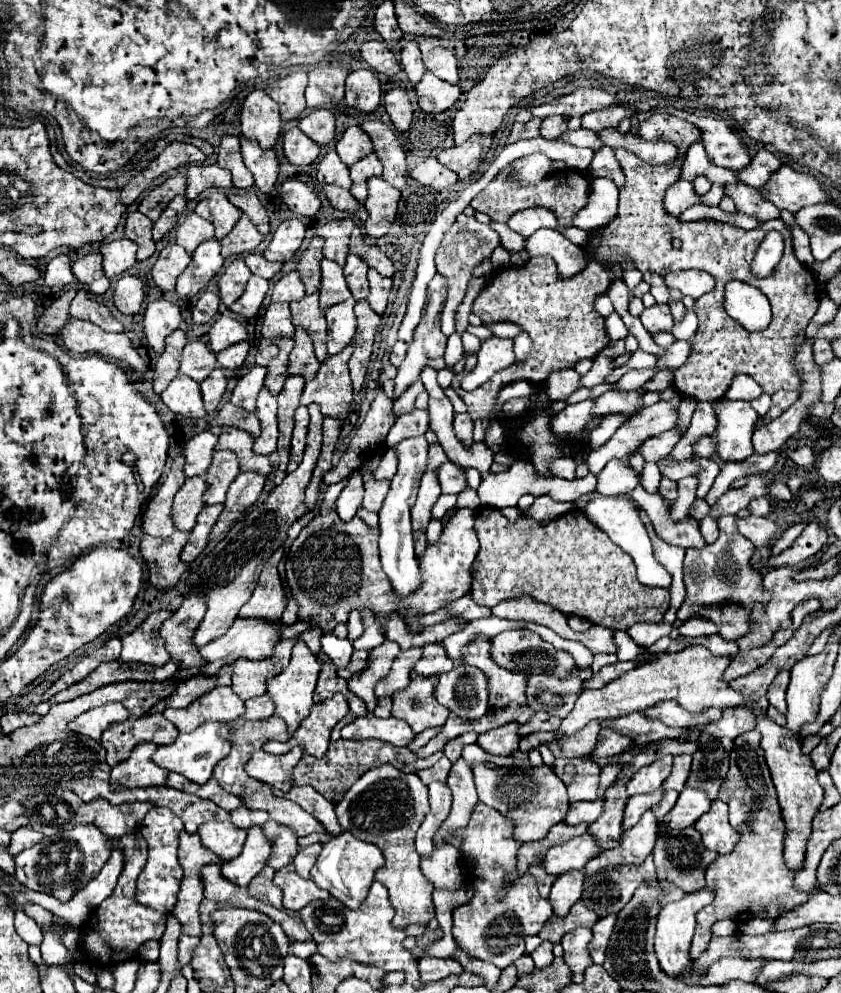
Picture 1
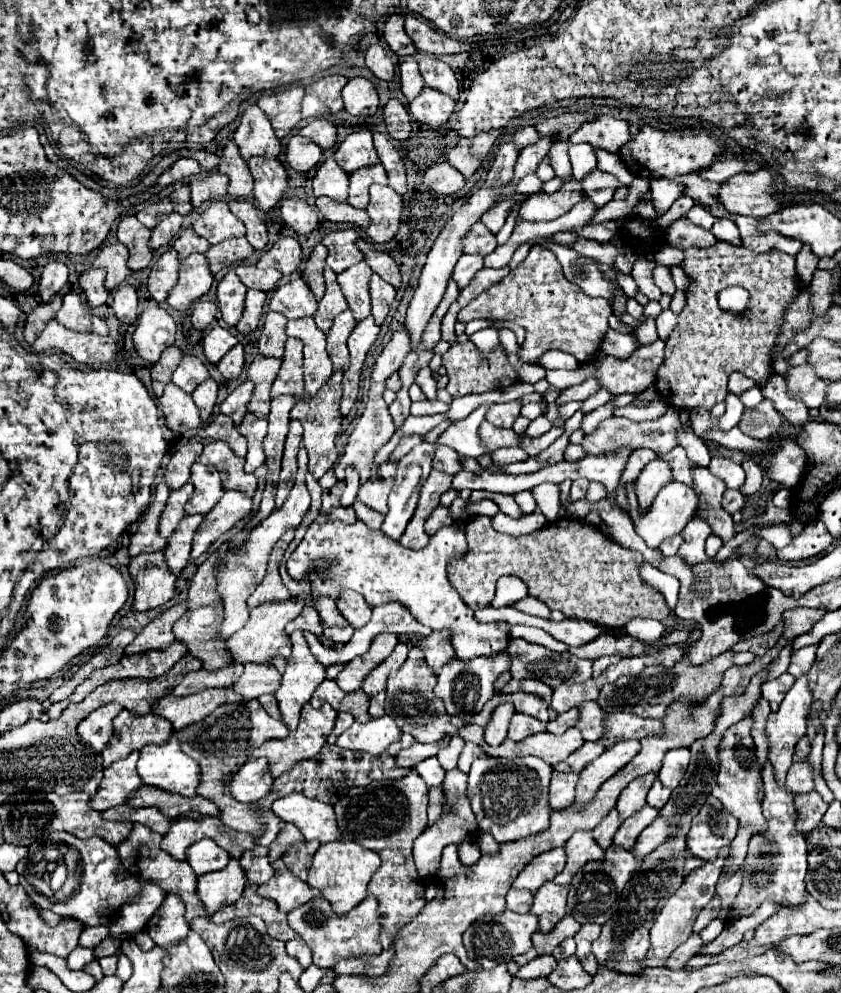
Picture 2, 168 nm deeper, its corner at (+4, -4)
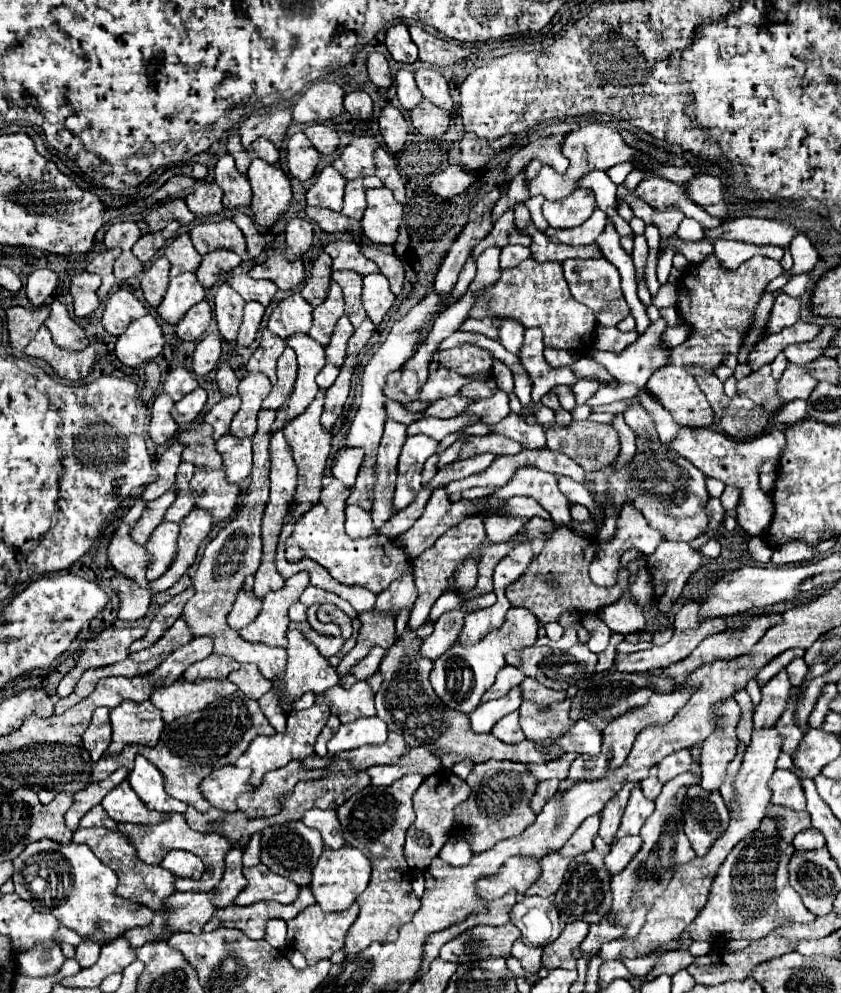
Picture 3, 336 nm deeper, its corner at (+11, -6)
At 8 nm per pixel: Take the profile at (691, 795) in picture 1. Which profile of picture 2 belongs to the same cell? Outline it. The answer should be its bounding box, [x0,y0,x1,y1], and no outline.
[630,817,676,857]

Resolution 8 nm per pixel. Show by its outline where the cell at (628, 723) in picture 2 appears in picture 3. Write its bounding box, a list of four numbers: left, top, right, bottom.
[537,719,601,755]

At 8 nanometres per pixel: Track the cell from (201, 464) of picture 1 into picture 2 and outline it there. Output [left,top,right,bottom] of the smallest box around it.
[164,443,202,489]

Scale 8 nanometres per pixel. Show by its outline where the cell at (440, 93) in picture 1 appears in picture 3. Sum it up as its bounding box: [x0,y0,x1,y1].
[409,101,449,137]

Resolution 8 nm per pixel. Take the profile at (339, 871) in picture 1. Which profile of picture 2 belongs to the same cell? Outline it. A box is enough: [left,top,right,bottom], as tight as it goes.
[308,841,380,915]

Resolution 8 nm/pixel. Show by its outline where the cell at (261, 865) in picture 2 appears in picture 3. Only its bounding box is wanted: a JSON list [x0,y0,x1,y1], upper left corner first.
[215,849,247,907]

